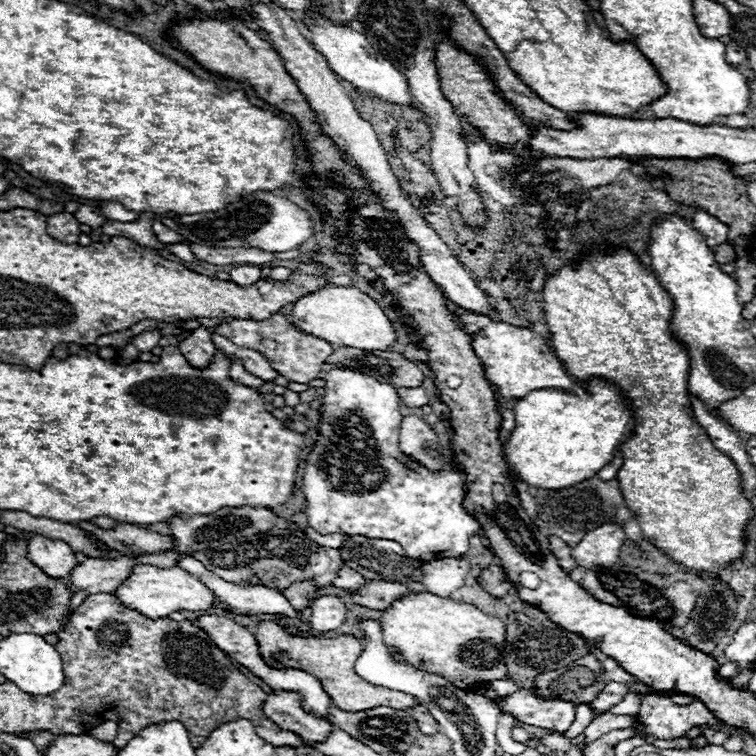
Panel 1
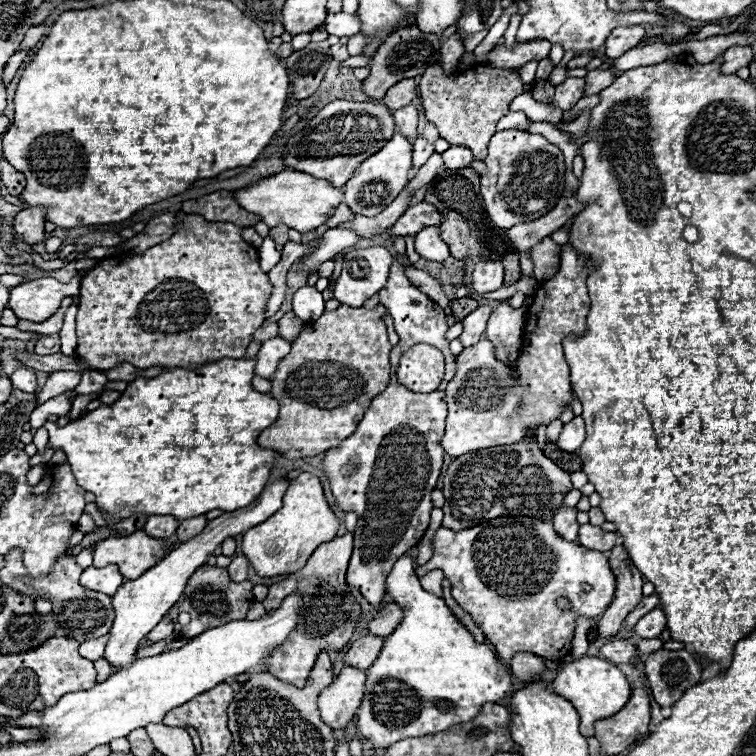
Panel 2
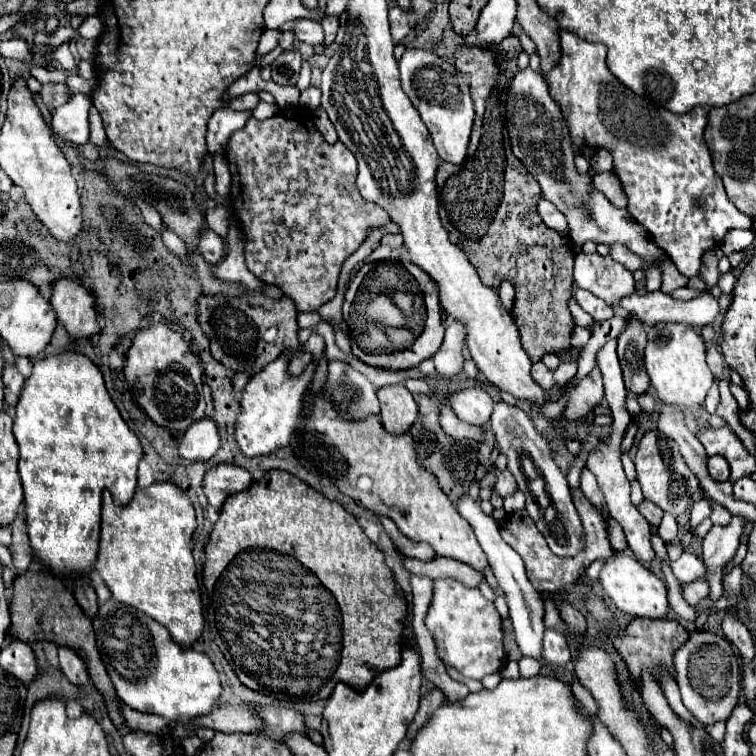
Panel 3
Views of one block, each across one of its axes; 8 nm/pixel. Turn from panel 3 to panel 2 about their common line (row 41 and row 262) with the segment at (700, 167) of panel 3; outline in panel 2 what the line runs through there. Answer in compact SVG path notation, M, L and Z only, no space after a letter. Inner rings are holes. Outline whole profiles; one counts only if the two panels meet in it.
M564 244L558 274L548 282L542 282L528 308L526 332L516 370L510 370L496 360L492 344L486 338L464 348L456 356L456 374L446 386L446 434L440 442L450 456L456 458L472 450L520 442L526 432L536 434L540 424L556 420L564 406L572 402L570 372L564 360L562 340L586 332L586 316L590 310L586 278L586 258L570 244Z

